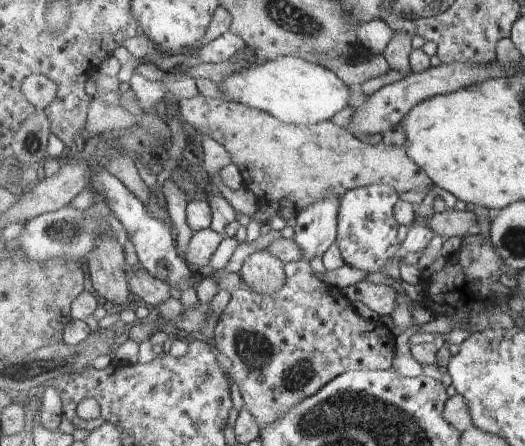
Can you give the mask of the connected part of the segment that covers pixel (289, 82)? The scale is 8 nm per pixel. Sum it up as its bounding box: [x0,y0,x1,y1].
[219,56,352,126]

